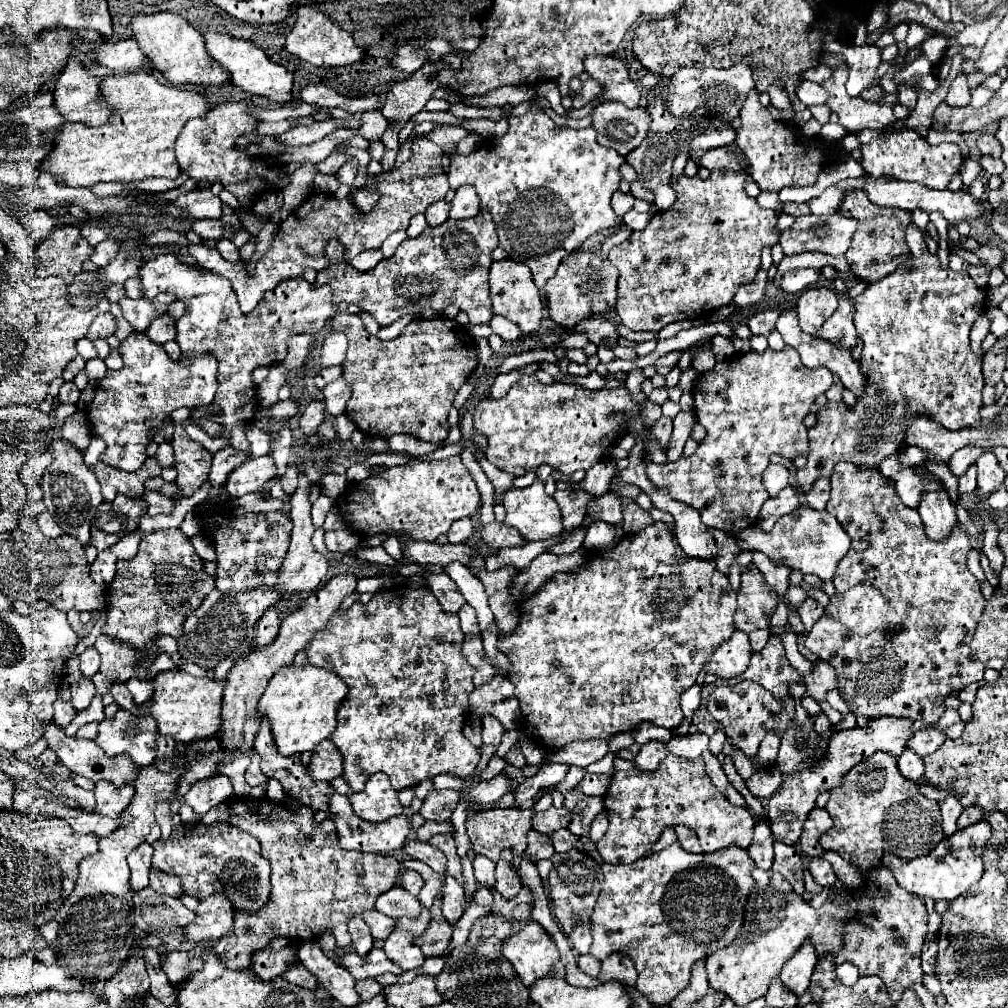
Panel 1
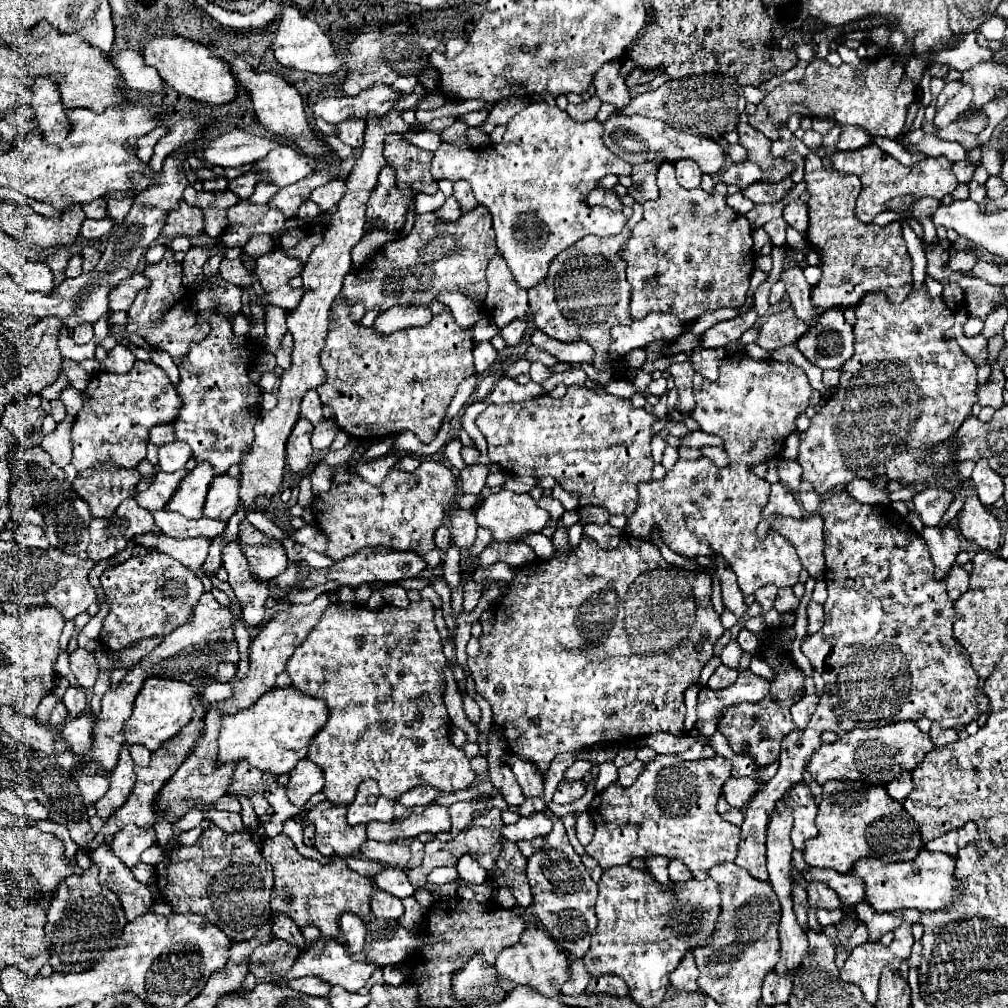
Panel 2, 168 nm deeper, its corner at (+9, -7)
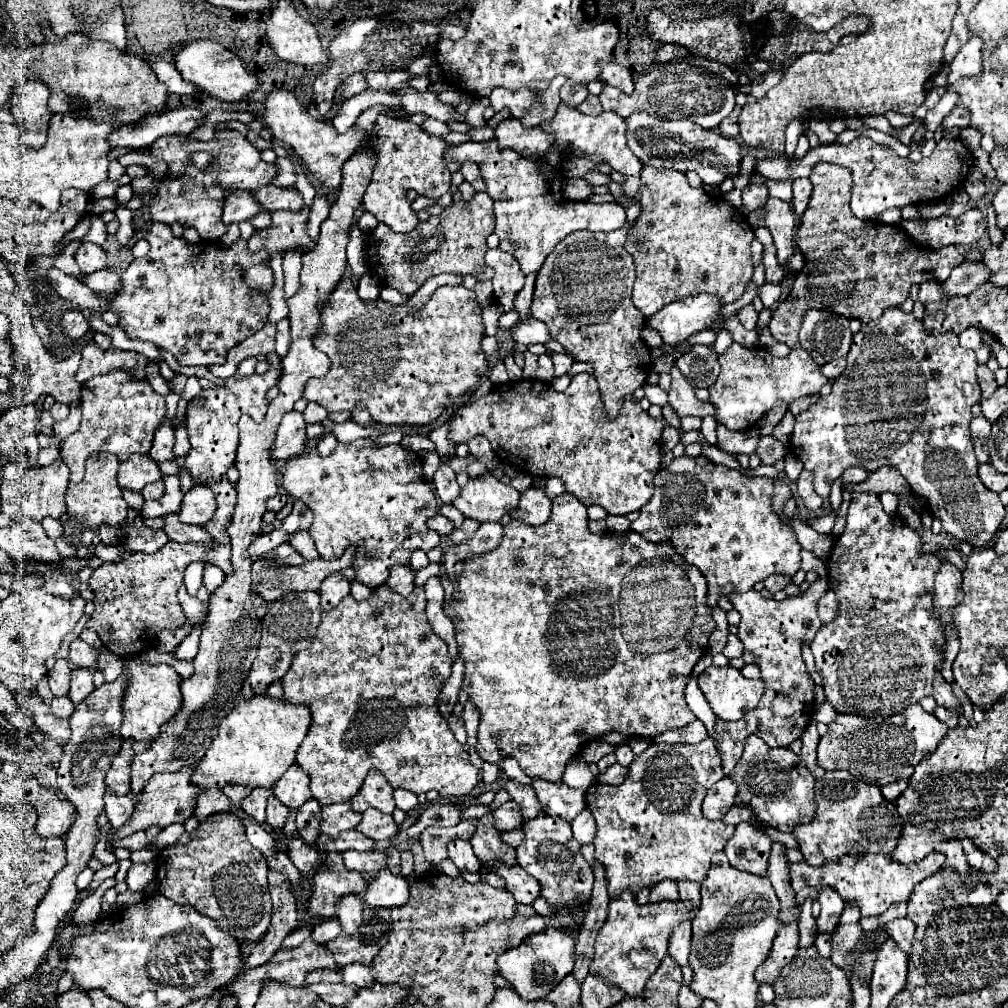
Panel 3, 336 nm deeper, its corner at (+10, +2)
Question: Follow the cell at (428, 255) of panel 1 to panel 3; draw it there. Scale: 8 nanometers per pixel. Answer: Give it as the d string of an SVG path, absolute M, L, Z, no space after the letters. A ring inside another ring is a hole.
M481 192L475 194L471 202L455 200L445 206L439 214L431 214L427 222L419 222L415 230L407 234L397 234L385 224L377 224L373 232L367 234L365 258L371 272L375 272L385 286L399 290L401 294L415 294L427 278L437 274L471 274L477 280L491 280L493 268L485 264L487 236L495 230L493 200Z

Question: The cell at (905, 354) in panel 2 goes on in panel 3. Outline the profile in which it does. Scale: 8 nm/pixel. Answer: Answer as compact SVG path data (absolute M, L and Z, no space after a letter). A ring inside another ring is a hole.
M899 308L885 310L873 324L863 324L863 328L853 336L847 354L847 368L839 378L835 378L831 394L821 396L805 412L795 416L791 450L801 458L805 470L813 472L815 492L827 498L831 494L831 484L849 466L861 466L867 472L895 466L909 482L911 492L929 504L933 518L943 522L945 534L959 542L969 542L973 548L987 546L999 530L1005 508L999 496L989 492L977 476L979 462L973 452L969 430L973 420L971 408L981 400L975 370L975 352L961 348L957 334L945 332L929 336L913 314L905 314Z

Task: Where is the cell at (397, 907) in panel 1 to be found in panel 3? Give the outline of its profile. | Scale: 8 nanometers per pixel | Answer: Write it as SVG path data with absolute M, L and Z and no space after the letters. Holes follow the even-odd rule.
M379 870L365 890L365 902L373 908L405 906L407 900L409 900L407 878L393 876L389 870Z

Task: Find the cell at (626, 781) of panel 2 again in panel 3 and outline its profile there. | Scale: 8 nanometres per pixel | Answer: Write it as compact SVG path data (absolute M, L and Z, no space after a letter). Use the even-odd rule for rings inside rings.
M613 764L613 766L609 766L605 772L601 772L601 774L597 776L597 782L599 782L599 784L617 786L617 784L621 784L621 782L625 780L625 776L627 776L627 768L621 766L621 764Z

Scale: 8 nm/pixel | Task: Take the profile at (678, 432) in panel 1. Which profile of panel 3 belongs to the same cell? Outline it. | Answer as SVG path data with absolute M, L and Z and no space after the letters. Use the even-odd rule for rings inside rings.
M719 424L717 438L719 438L721 450L725 450L729 454L753 454L755 448L757 448L759 430L757 428L749 428L749 430L733 432L733 430L725 428L723 424Z

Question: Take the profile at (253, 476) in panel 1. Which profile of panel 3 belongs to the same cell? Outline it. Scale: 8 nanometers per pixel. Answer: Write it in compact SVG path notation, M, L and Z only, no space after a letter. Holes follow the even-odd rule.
M193 486L185 496L183 496L183 504L179 510L179 520L183 524L207 524L209 516L213 516L213 508L217 508L213 504L213 492L209 492L209 488L197 488Z

